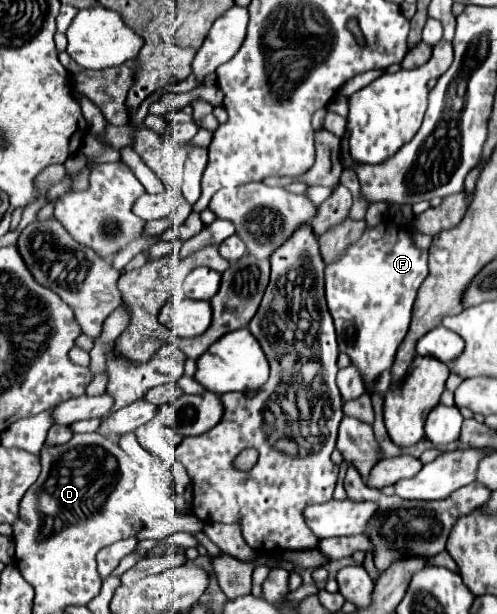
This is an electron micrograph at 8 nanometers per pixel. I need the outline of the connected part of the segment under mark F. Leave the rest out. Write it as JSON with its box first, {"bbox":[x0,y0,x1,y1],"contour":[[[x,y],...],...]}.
{"bbox":[325,221,429,395],"contour":[[[383,221],[367,229],[337,263],[325,269],[327,307],[335,321],[339,351],[347,353],[351,363],[361,369],[369,395],[375,391],[379,375],[393,365],[397,347],[407,335],[417,291],[429,273],[427,255],[415,247],[405,229],[387,227]]]}

